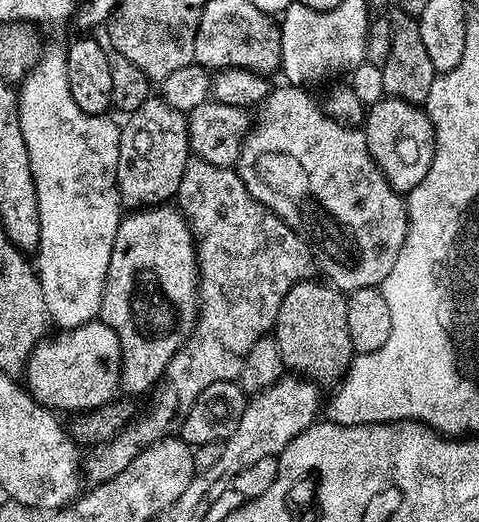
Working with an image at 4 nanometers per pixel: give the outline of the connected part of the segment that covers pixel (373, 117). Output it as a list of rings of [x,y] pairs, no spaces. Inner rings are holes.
[[[386,96],[380,102],[369,105],[364,116],[364,131],[368,150],[380,166],[384,178],[397,192],[409,194],[428,174],[434,157],[434,127],[425,107]]]

